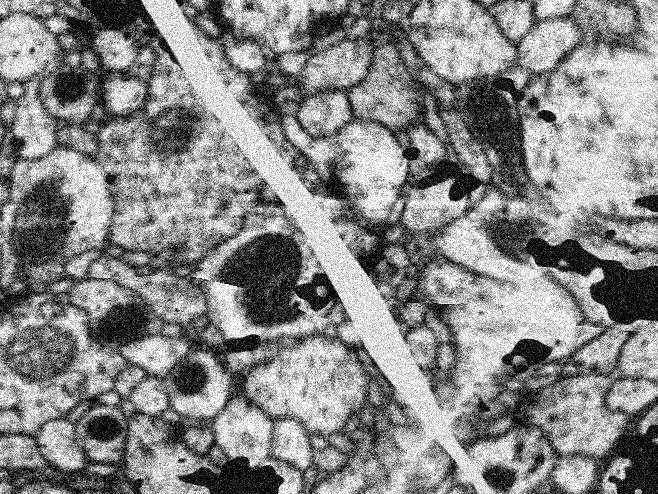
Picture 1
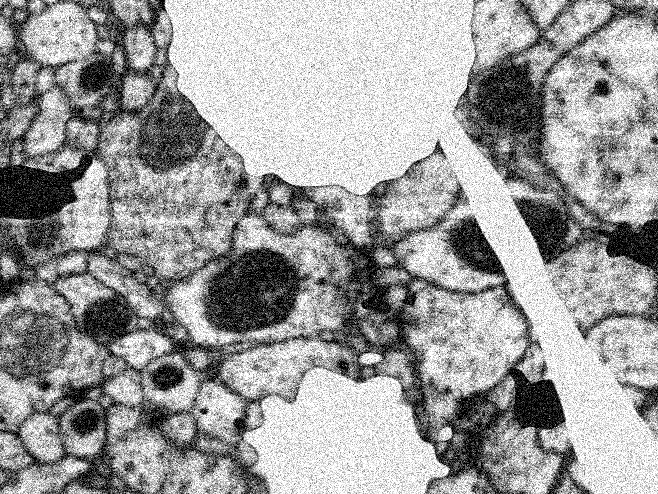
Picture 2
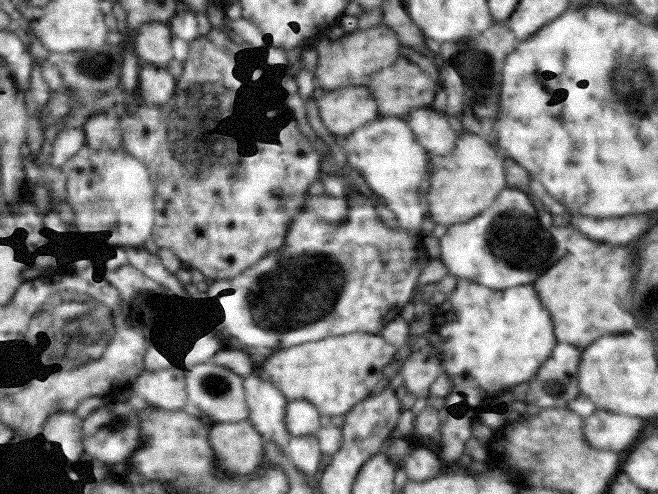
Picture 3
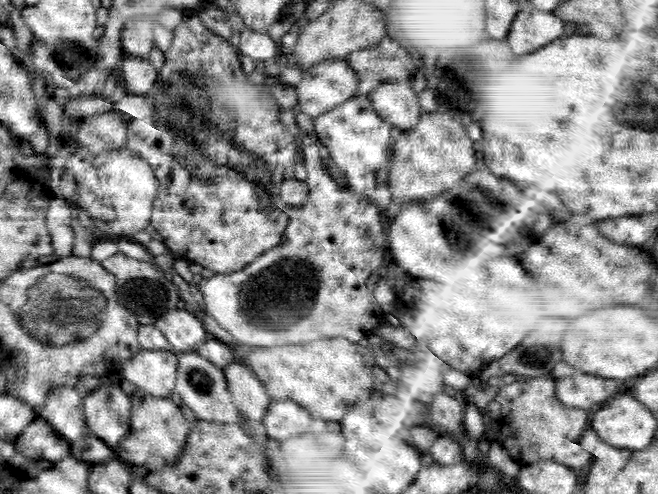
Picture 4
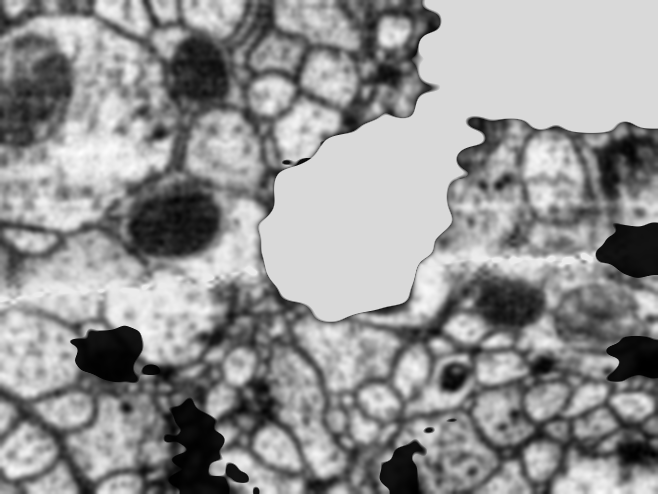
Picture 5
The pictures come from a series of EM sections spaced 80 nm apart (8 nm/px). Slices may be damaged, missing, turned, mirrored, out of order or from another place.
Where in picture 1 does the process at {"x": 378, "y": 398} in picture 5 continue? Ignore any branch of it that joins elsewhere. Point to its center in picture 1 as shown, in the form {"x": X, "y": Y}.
{"x": 290, "y": 442}

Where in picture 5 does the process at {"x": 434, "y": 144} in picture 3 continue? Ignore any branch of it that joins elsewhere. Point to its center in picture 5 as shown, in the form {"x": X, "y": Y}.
{"x": 269, "y": 94}

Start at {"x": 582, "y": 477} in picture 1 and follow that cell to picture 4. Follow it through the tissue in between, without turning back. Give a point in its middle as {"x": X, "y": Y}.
{"x": 557, "y": 484}

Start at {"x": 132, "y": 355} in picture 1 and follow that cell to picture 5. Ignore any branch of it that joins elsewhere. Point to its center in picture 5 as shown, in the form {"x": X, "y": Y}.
{"x": 466, "y": 328}

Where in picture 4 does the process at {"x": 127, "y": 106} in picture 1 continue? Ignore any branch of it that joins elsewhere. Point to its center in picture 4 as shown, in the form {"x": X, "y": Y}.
{"x": 138, "y": 74}

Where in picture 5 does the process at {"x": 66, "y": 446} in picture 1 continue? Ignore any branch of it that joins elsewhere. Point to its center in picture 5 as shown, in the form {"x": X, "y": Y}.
{"x": 590, "y": 395}

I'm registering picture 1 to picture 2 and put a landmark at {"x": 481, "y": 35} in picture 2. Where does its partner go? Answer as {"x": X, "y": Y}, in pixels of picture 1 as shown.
{"x": 454, "y": 38}

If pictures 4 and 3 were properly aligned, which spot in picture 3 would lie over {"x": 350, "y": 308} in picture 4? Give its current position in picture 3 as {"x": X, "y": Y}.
{"x": 373, "y": 300}

